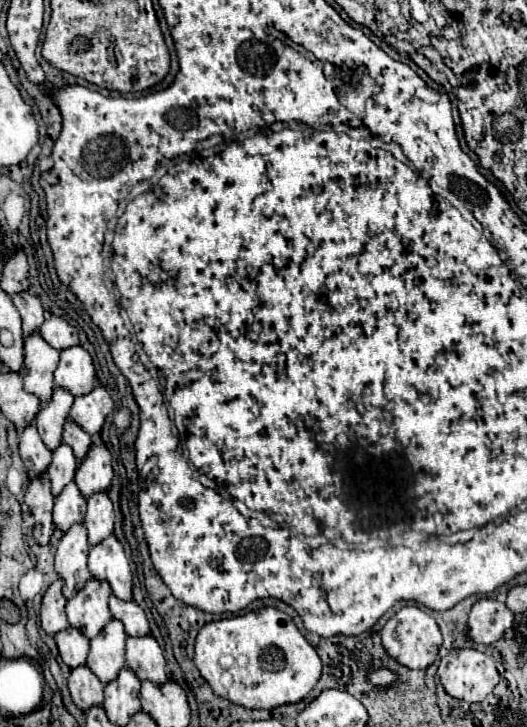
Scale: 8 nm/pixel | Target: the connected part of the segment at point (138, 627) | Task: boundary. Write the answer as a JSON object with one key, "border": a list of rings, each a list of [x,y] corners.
{"border":[[[111,596],[109,608],[111,608],[111,616],[115,620],[123,622],[127,636],[147,636],[149,634],[147,618],[145,618],[143,610],[133,600],[131,602],[123,602],[123,600]]]}

